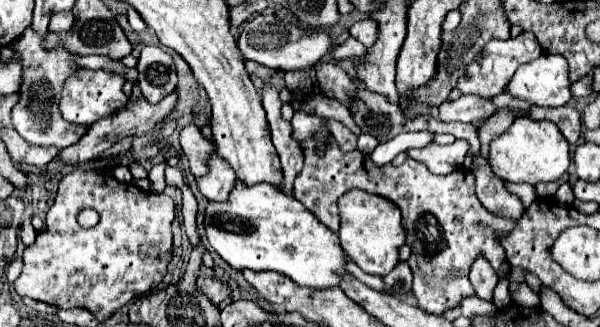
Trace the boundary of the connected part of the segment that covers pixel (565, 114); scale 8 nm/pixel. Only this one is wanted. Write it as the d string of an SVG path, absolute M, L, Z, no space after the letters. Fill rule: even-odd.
M531 106L529 110L513 108L513 116L529 116L535 120L551 120L559 126L563 136L569 140L569 144L575 144L581 134L581 114L573 106L561 106L561 108L543 108L543 106Z

